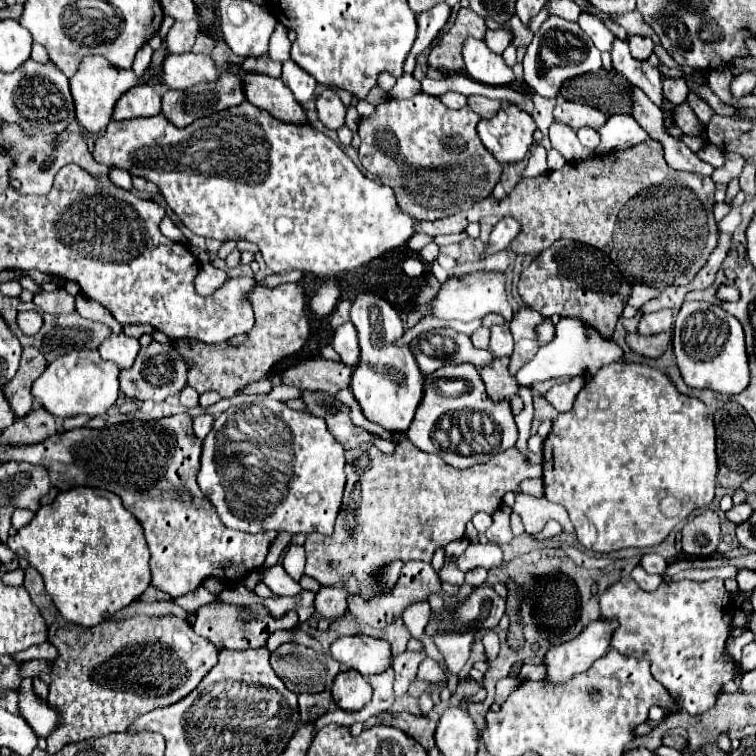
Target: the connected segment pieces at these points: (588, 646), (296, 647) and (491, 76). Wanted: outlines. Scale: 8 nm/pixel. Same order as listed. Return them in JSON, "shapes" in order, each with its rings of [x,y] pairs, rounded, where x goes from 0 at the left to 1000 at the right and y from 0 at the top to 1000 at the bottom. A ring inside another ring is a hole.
{"shapes":[[[[813,819],[782,821],[761,845],[742,853],[731,853],[721,866],[724,901],[745,903],[758,893],[776,888],[784,874],[798,869],[808,856],[808,840],[813,837]]],[[[374,851],[358,864],[366,896],[388,917],[425,917],[438,909],[451,880],[427,864],[396,851]]],[[[620,49],[612,62],[615,97],[639,112],[673,112],[681,107],[681,97],[668,86],[663,73],[655,73],[639,54]]]]}

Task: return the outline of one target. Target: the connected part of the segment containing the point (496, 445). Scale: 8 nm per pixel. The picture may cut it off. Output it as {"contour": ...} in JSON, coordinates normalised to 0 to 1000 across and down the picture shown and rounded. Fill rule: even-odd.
{"contour":[[[620,480],[591,483],[581,491],[575,491],[565,501],[567,504],[565,504],[562,525],[560,525],[557,536],[552,538],[549,554],[538,570],[538,578],[549,591],[554,591],[557,597],[575,599],[575,602],[586,604],[589,612],[594,612],[602,620],[618,620],[628,612],[642,612],[652,604],[652,599],[663,599],[663,597],[681,589],[684,565],[679,557],[679,546],[673,541],[673,533],[671,530],[652,533],[649,528],[644,528],[639,504],[636,504],[634,493],[628,491],[628,485],[623,485]],[[573,499],[575,501],[612,501],[612,504],[620,504],[623,512],[615,522],[599,525],[602,530],[586,528],[586,522],[573,520],[573,509],[570,509]],[[626,541],[628,541],[628,549],[626,549]]]}

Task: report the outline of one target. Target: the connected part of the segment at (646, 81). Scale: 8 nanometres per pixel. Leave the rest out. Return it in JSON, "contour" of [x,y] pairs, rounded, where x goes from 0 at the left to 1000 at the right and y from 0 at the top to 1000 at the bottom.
{"contour":[[[813,52],[808,78],[811,78],[811,89],[816,97],[821,97],[840,115],[845,115],[869,142],[877,139],[877,131],[880,131],[877,128],[877,110],[872,107],[872,94],[858,81],[837,78],[829,57],[824,57],[821,52]]]}

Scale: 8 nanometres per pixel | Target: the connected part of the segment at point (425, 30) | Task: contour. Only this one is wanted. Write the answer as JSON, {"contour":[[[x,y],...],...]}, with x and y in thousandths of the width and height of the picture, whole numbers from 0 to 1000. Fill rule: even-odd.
{"contour":[[[581,4],[575,7],[570,15],[560,15],[552,20],[552,30],[554,30],[554,46],[552,54],[536,81],[536,97],[546,97],[549,94],[549,78],[552,73],[557,73],[565,62],[573,60],[573,54],[581,49],[583,38],[589,36],[591,25],[594,25],[594,7],[591,4]]]}

